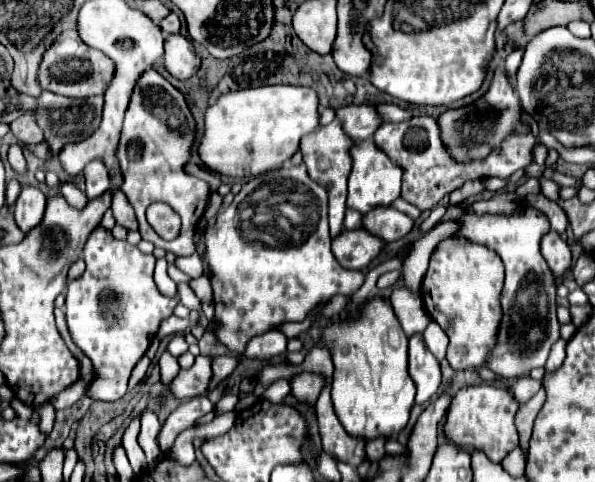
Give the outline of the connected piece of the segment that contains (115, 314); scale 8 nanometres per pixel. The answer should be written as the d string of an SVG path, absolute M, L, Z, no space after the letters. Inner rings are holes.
M95 228L91 232L91 236L89 236L85 248L83 248L83 260L87 264L85 272L77 280L69 282L69 286L67 286L65 320L67 320L67 328L69 328L69 334L71 334L73 342L83 350L83 354L93 364L95 376L93 376L91 388L87 388L87 396L91 396L91 400L115 402L115 400L121 400L125 396L133 366L139 362L139 358L149 348L149 342L151 342L151 338L155 336L155 332L159 328L159 322L173 314L173 308L175 308L177 300L165 298L157 290L157 286L153 282L155 256L153 254L141 254L137 250L137 246L131 246L125 240L113 238L109 230ZM107 292L111 296L111 310L109 310L109 314L107 314L107 308L103 304Z

